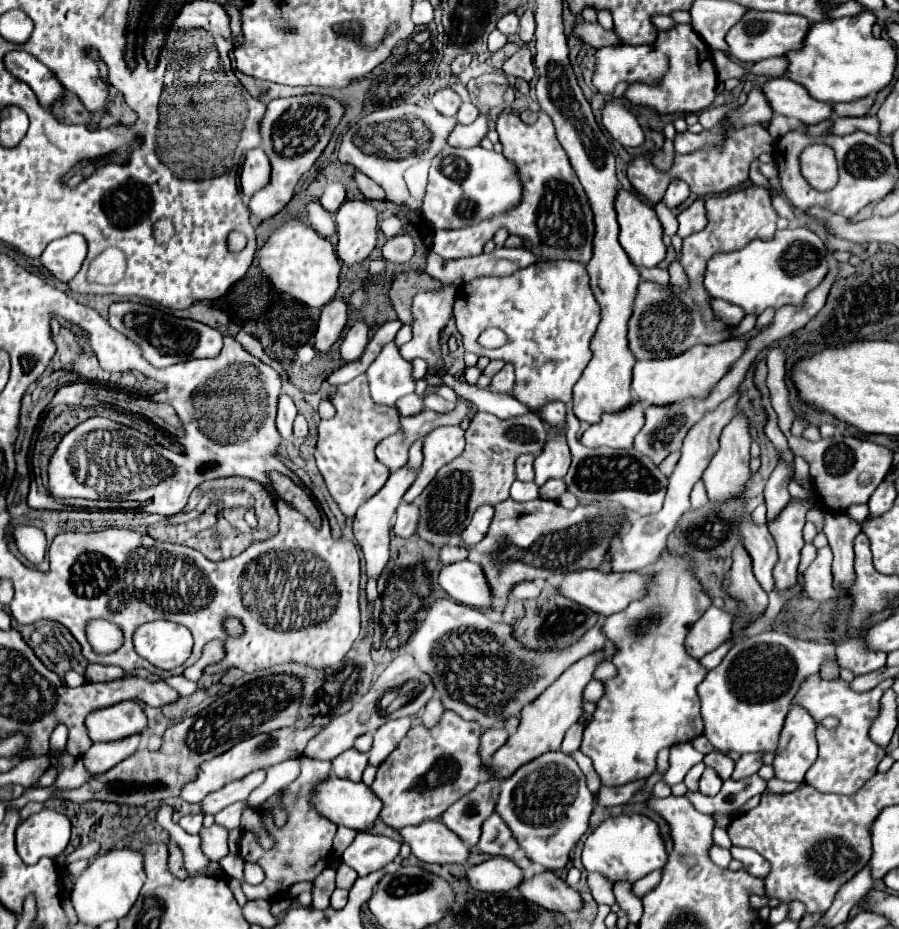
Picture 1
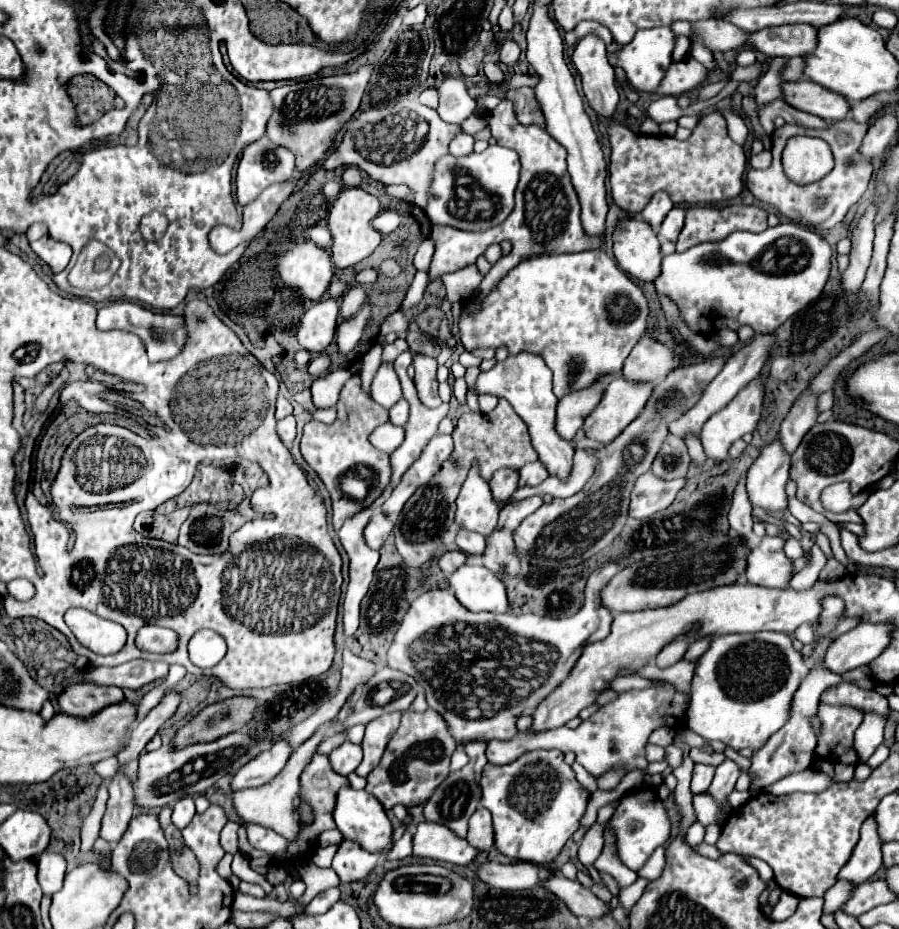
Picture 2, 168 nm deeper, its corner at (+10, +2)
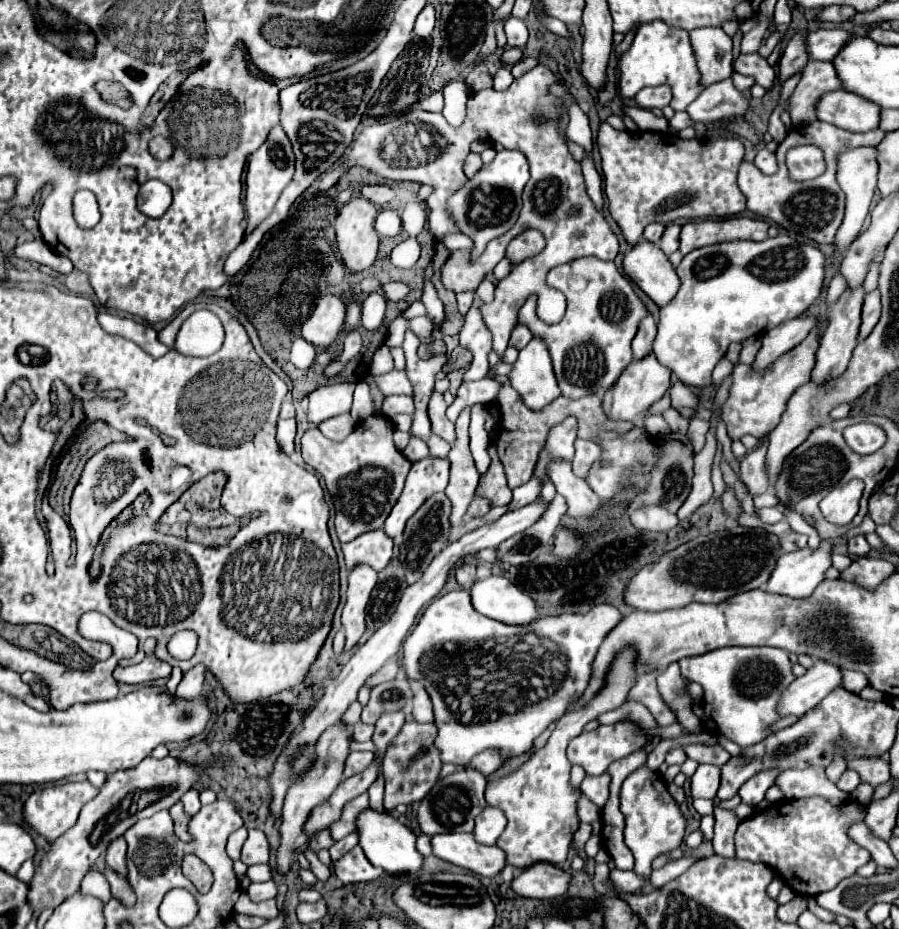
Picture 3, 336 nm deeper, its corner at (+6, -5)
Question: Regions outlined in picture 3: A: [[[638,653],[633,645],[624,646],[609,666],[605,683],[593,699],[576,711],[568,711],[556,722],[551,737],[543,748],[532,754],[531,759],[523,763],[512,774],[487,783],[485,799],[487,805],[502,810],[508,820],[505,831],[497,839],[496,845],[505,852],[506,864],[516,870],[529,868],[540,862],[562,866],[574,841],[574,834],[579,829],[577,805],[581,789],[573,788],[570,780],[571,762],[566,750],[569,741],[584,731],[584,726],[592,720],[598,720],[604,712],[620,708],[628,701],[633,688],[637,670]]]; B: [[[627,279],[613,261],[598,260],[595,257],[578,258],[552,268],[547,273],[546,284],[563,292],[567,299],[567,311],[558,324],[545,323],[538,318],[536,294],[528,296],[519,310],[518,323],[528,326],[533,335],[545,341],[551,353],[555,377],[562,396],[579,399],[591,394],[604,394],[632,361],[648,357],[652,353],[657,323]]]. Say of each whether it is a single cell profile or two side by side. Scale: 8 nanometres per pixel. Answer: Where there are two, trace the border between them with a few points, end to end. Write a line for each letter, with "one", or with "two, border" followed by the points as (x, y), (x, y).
A: one
B: two, border (648, 313), (639, 322), (631, 340), (631, 352), (635, 359)

